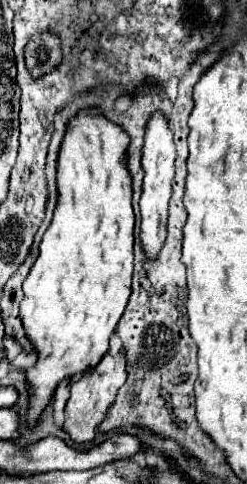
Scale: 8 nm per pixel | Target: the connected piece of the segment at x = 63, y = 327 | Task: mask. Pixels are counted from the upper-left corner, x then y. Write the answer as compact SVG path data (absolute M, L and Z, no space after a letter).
M100 107L78 111L78 115L74 115L66 125L56 167L58 201L54 217L42 237L40 255L24 281L24 299L20 303L22 325L38 351L36 367L28 369L26 373L34 395L28 411L30 425L36 425L38 415L48 405L54 389L64 377L82 373L102 359L102 355L108 351L108 339L114 333L116 323L128 303L136 221L132 209L132 175L128 165L124 163L128 155L128 145L130 135L120 125L106 119Z

